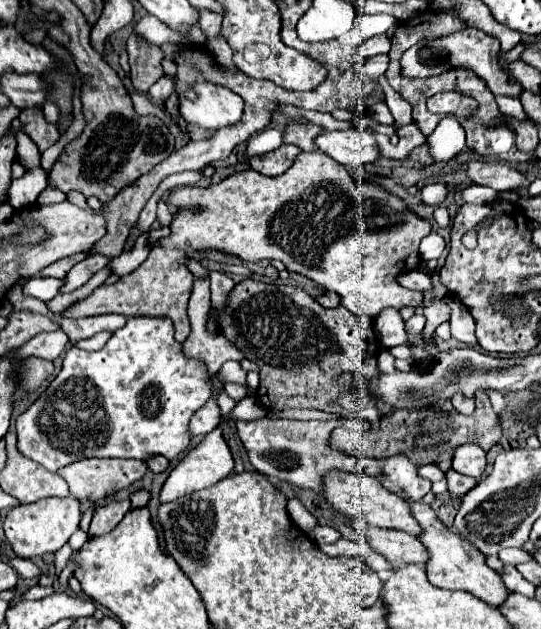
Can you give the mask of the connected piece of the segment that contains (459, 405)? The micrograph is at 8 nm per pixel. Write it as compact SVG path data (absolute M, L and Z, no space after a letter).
M456 393L456 395L454 395L454 397L452 397L451 402L452 402L455 410L460 413L467 412L467 409L471 409L471 406L472 406L472 412L475 409L474 402L466 400L466 398L464 398L464 396L461 393Z

